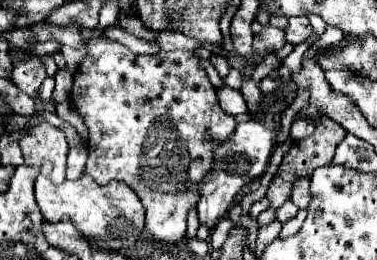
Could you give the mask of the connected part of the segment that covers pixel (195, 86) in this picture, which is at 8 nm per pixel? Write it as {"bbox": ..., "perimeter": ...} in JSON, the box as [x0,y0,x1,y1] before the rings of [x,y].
{"bbox":[71,36,235,242],"perimeter":[[[93,36],[87,40],[87,56],[73,74],[71,100],[89,128],[89,158],[85,170],[95,182],[125,182],[147,210],[145,230],[159,242],[179,242],[187,230],[187,210],[199,200],[199,184],[209,174],[213,148],[235,130],[235,120],[223,114],[215,88],[199,66],[195,52],[175,50],[153,56],[137,56],[127,46]]]}

